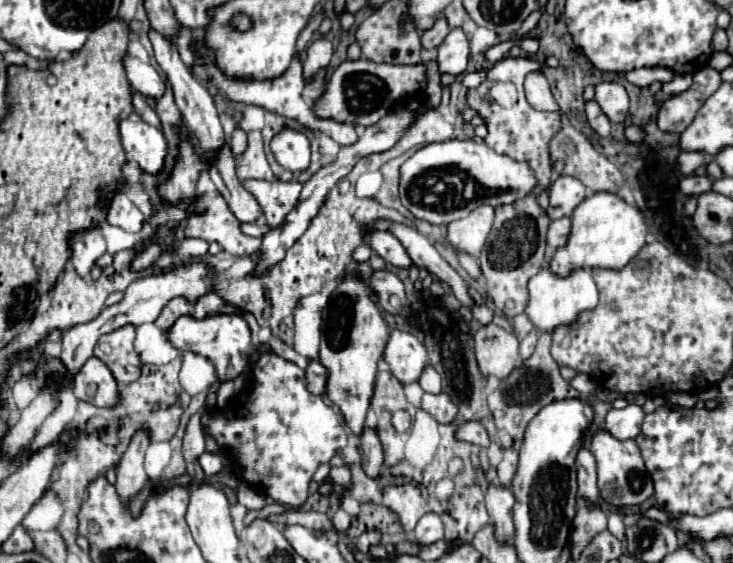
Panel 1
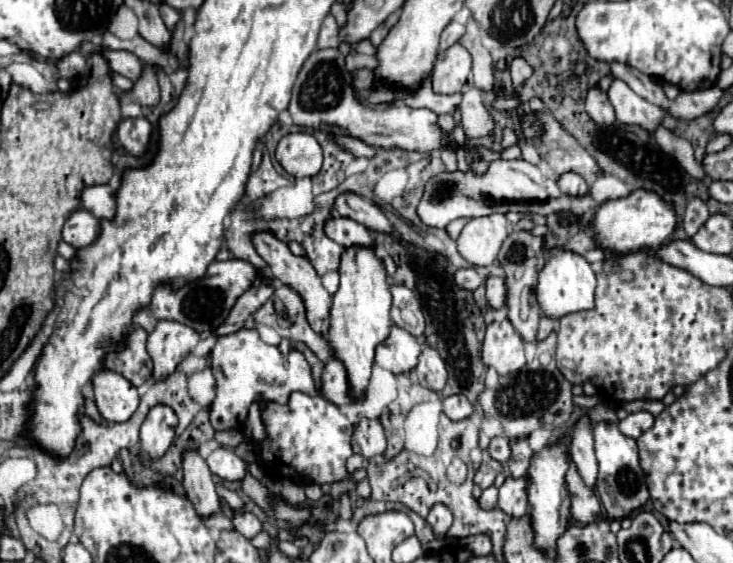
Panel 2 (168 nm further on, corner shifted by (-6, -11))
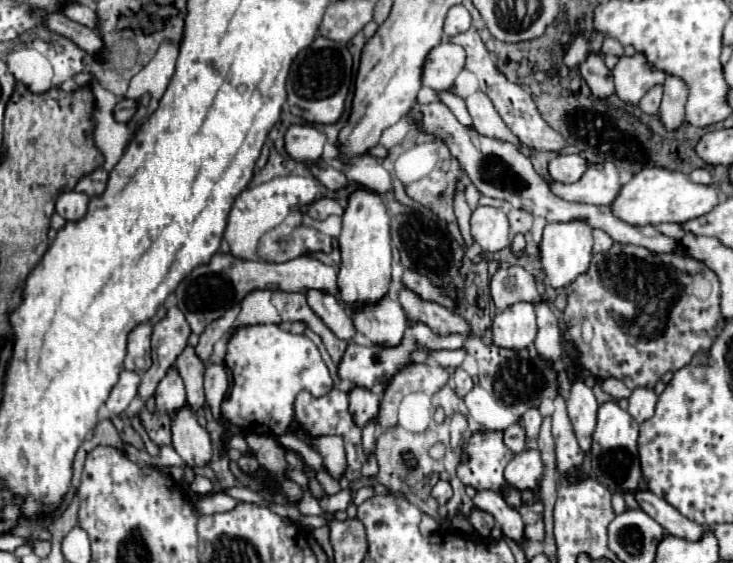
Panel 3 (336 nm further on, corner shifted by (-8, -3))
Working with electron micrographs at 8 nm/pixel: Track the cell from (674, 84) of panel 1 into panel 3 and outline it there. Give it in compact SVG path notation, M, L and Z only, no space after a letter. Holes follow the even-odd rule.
M635 53L633 57L621 57L613 69L615 91L625 103L639 103L639 99L655 85L663 83L665 73L659 69L649 69L647 57Z

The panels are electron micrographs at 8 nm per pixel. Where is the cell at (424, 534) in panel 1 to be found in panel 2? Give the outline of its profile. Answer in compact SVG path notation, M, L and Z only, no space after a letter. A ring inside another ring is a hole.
M435 505L435 507L431 509L431 513L427 515L427 523L431 525L431 529L433 529L433 533L435 533L437 537L447 535L447 531L449 531L449 527L451 527L451 521L453 521L451 511L449 511L445 505Z

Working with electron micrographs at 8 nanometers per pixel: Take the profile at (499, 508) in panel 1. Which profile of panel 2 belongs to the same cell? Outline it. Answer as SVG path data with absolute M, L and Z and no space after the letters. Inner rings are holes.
M507 477L505 483L499 487L499 501L497 501L497 507L509 515L511 519L519 519L527 513L527 493L525 493L525 487L527 487L527 477L521 477L521 479L513 479L513 477Z

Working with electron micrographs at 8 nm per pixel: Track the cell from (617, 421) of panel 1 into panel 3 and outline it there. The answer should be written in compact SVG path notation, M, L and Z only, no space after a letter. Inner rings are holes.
M637 387L637 389L633 389L633 393L629 397L627 411L637 423L643 423L655 413L655 405L657 405L657 395L653 393L653 389Z

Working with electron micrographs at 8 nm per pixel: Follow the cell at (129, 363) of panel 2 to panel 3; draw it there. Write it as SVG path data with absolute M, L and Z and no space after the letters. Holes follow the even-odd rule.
M141 323L137 325L127 339L127 357L125 357L125 369L135 371L135 359L143 357L147 359L151 351L151 325L149 323Z

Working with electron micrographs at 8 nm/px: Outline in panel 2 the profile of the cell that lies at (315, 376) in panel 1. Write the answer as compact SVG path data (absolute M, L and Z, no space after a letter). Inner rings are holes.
M331 359L321 375L321 393L325 399L329 399L335 405L345 405L351 403L353 399L349 397L349 383L347 383L347 373L341 361Z

